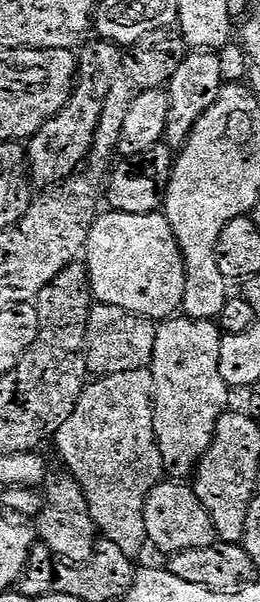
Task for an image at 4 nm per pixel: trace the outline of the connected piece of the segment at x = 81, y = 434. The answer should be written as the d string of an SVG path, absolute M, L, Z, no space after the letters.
M126 370L109 374L93 386L85 385L76 405L60 423L55 435L56 450L68 465L81 495L86 513L95 529L104 533L107 541L114 543L122 553L133 560L139 559L140 549L146 546L144 533L144 501L162 478L160 452L150 425L150 382L141 371Z

